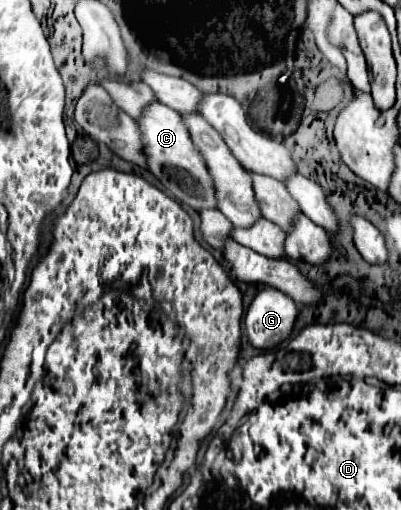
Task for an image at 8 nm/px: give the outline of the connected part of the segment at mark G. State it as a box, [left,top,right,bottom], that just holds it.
[244,287,300,349]

